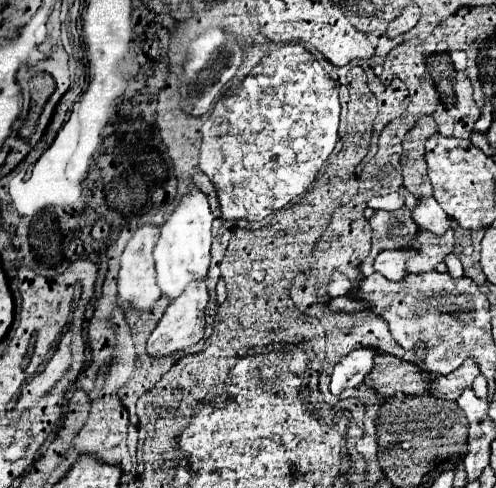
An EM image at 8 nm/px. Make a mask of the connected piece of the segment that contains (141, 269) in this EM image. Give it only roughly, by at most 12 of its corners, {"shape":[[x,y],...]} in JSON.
{"shape":[[142,225],[122,253],[118,297],[138,311],[162,295],[152,259],[158,227]]}

